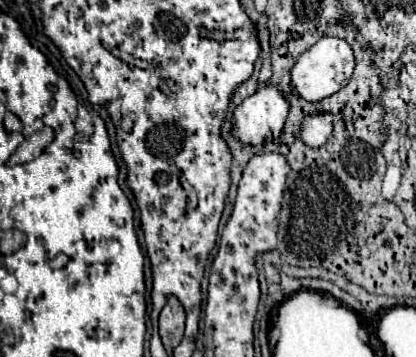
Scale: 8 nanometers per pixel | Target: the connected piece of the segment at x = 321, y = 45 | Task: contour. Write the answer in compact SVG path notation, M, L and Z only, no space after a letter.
M321 37L311 49L301 53L295 61L295 65L289 69L289 79L291 79L291 91L305 101L317 103L333 93L337 93L341 87L347 85L351 73L355 67L355 57L353 49L337 37Z

